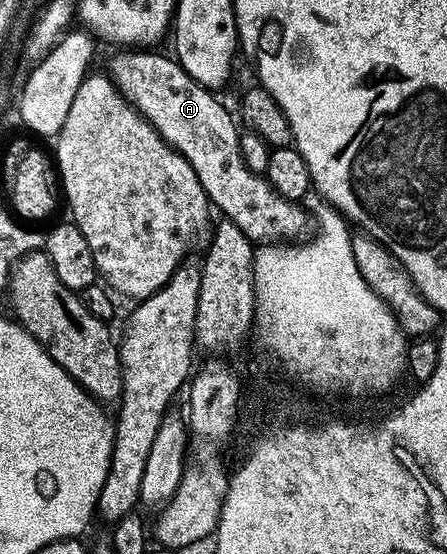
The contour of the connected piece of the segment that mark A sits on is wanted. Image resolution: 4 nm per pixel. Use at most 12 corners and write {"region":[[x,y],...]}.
{"region":[[173,55],[108,75],[252,242],[294,242],[301,203],[248,167],[240,128]]}

